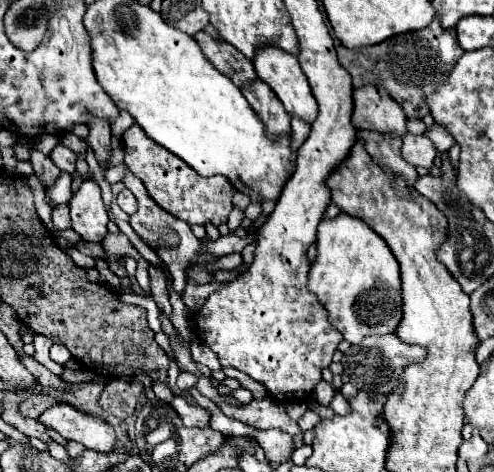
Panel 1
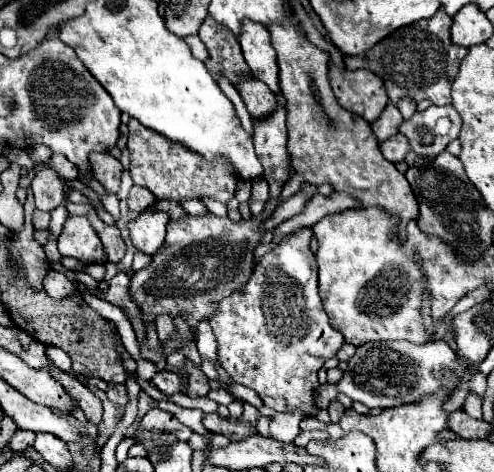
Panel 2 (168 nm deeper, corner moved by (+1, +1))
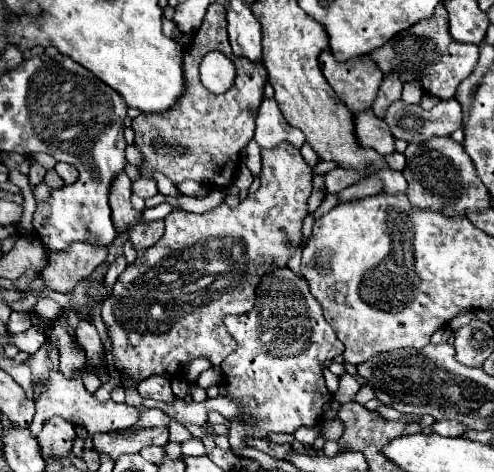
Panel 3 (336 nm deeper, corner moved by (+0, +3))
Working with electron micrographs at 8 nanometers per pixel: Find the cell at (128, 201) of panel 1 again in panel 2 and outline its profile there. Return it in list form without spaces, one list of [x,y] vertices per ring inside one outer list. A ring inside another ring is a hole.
[[[133,186],[129,192],[129,208],[135,212],[141,212],[145,208],[149,208],[157,198],[153,194],[149,194],[147,188],[143,186]]]

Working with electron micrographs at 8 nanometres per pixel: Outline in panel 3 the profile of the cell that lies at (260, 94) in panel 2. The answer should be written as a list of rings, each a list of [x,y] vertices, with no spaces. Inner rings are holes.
[[[264,98],[256,116],[254,140],[260,148],[272,148],[284,140],[300,148],[304,144],[304,134],[298,128],[286,124],[286,118],[282,116],[274,98]]]

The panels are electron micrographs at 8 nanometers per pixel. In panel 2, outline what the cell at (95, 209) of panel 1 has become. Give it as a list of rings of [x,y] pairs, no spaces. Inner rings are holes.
[[[69,216],[59,236],[61,256],[77,258],[83,264],[105,264],[101,240],[85,216]]]

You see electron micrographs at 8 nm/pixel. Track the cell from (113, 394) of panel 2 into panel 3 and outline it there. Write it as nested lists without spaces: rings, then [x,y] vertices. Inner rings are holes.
[[[272,264],[260,278],[254,308],[242,316],[226,316],[224,324],[238,344],[236,350],[222,362],[228,394],[200,404],[192,400],[164,404],[142,398],[142,406],[160,408],[182,424],[190,422],[198,426],[206,422],[210,410],[216,410],[224,418],[232,420],[228,434],[232,450],[242,448],[246,436],[266,438],[268,432],[292,434],[300,426],[318,424],[322,406],[332,400],[324,386],[322,360],[332,360],[342,354],[342,342],[324,318],[322,306],[310,294],[306,280],[288,266],[280,268]],[[240,414],[244,414],[244,418],[240,418]]]

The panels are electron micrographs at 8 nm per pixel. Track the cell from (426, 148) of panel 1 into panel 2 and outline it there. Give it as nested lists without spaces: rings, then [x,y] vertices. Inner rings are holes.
[[[393,134],[391,138],[387,138],[385,142],[379,144],[381,154],[389,160],[389,162],[401,162],[405,158],[405,154],[409,152],[409,142],[403,134]]]

